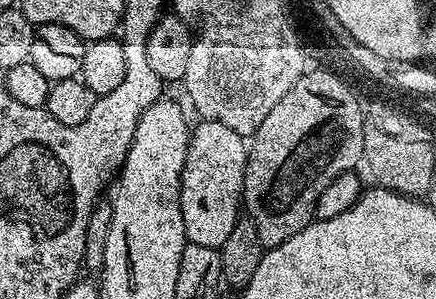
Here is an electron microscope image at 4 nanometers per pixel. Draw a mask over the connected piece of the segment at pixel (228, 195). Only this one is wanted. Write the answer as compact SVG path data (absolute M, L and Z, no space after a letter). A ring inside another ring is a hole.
M204 119L192 126L189 154L181 172L181 210L188 244L220 250L231 235L243 209L241 188L248 159L246 138L231 131L231 127Z

